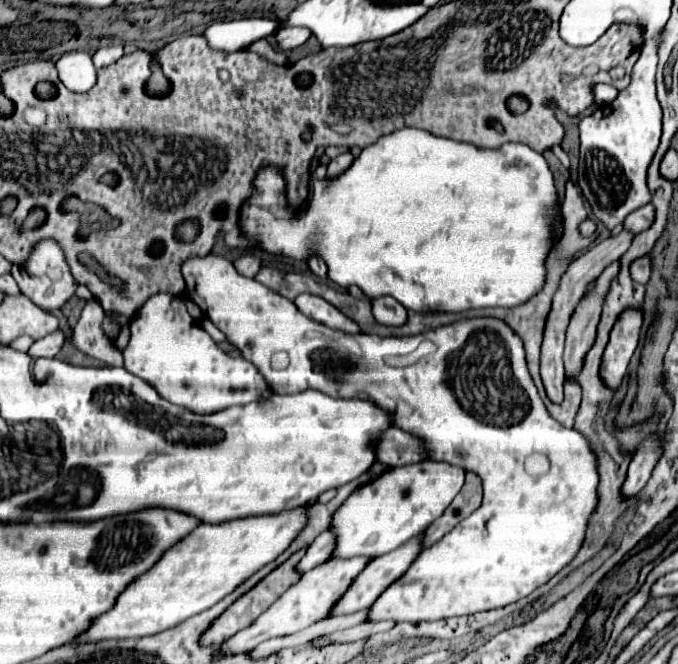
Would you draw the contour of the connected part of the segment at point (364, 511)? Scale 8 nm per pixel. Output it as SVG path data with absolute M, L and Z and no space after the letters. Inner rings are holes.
M423 461L385 471L373 483L357 489L335 513L331 529L337 533L337 549L333 557L377 557L397 549L439 519L463 483L465 471L441 461Z

